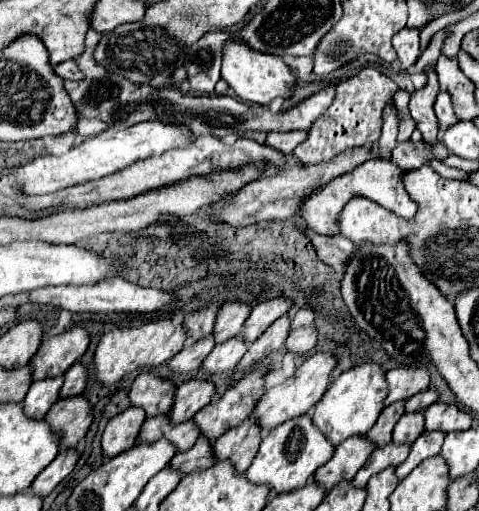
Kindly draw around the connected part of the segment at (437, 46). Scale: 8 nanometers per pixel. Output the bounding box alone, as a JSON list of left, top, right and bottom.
[415,29,446,73]

